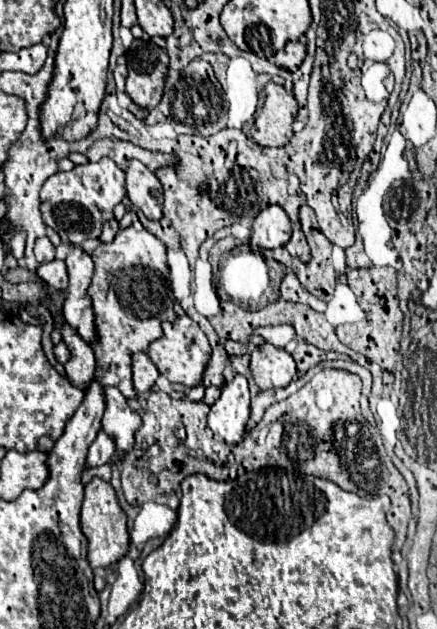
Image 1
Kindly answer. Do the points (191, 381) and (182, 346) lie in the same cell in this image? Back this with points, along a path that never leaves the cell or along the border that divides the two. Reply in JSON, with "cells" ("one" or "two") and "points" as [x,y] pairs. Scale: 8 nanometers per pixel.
{"cells":"one","points":[[190,377],[182,371],[174,351]]}

